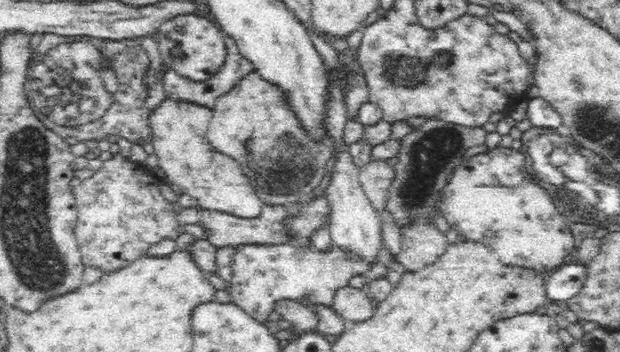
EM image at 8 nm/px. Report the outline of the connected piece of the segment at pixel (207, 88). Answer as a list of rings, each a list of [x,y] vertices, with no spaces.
[[[225,35],[225,47],[227,53],[224,64],[213,74],[213,77],[208,78],[208,80],[196,82],[180,76],[174,69],[168,68],[166,72],[162,74],[162,86],[164,86],[166,99],[176,101],[176,103],[190,103],[190,105],[198,105],[213,110],[216,100],[220,98],[220,96],[231,92],[244,76],[248,76],[250,72],[255,70],[251,62],[240,54],[235,40],[228,35]]]

